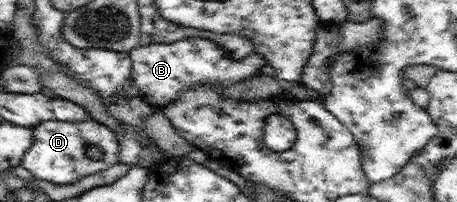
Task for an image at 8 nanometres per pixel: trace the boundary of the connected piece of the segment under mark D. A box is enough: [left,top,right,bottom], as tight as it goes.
[21,117,119,185]

